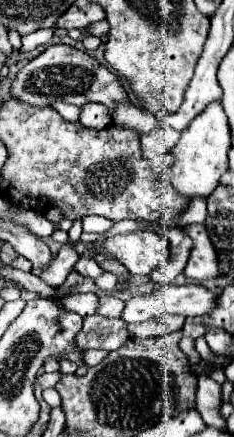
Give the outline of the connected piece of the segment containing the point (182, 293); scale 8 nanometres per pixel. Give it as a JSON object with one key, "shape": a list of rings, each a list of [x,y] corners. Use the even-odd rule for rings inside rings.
{"shape":[[[199,283],[191,285],[165,285],[151,295],[135,295],[125,303],[123,319],[127,323],[141,323],[163,313],[199,317],[207,315],[215,305],[217,295]]]}

